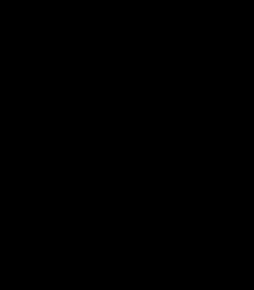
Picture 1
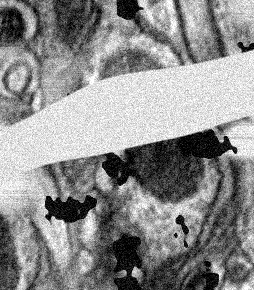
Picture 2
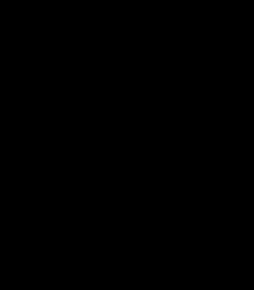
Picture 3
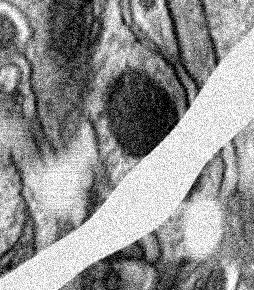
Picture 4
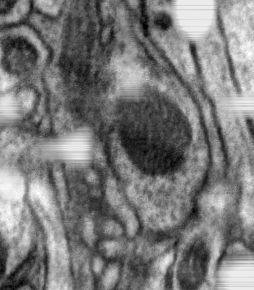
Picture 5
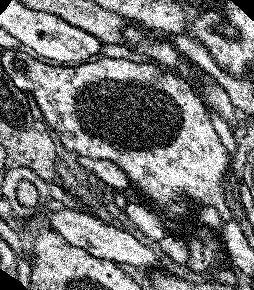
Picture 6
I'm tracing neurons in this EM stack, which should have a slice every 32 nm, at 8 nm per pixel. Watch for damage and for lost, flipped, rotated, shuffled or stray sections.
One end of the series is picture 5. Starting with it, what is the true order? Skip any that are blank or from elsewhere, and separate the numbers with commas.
5, 4, 2, 6

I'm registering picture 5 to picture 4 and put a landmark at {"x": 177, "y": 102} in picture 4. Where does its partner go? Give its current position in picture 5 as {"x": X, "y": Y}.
{"x": 191, "y": 118}

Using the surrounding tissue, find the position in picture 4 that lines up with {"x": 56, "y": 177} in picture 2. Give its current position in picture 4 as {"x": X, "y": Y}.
{"x": 38, "y": 141}

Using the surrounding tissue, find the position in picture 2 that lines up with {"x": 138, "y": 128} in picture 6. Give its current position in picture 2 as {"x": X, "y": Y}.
{"x": 156, "y": 170}

